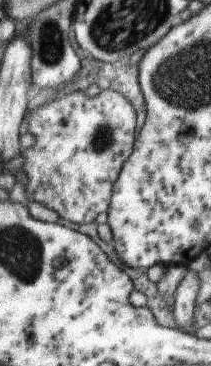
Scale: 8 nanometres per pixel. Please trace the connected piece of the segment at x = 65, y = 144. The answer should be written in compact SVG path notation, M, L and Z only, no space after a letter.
M101 90L99 95L89 98L83 92L75 92L55 101L49 101L37 109L31 109L28 131L34 135L35 143L24 151L24 170L29 183L26 194L29 201L38 201L56 211L61 221L73 224L90 224L97 215L108 211L112 189L122 165L131 155L136 140L136 111L134 105L115 90Z

